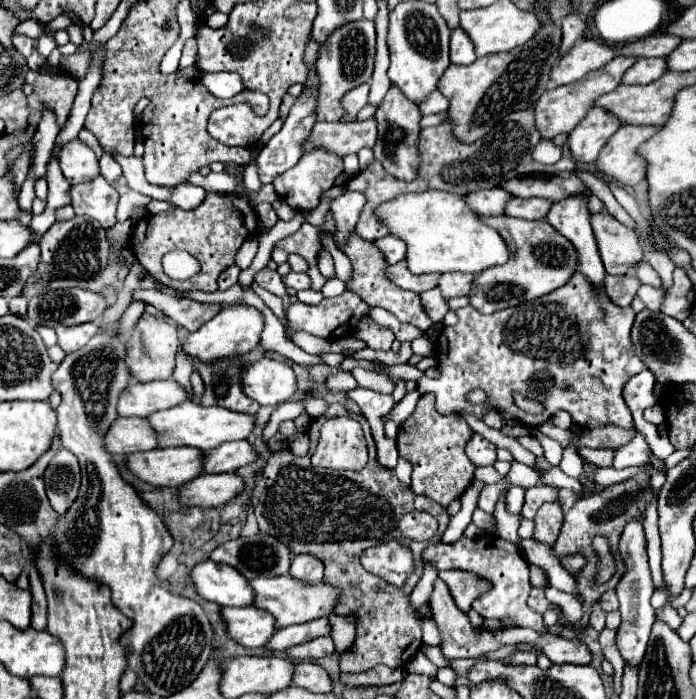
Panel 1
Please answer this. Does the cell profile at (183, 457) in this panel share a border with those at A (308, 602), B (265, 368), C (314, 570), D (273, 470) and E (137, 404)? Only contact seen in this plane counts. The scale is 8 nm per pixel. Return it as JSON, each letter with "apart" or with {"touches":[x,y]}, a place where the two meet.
{"A":"apart","B":"apart","C":"apart","D":"apart","E":"apart"}

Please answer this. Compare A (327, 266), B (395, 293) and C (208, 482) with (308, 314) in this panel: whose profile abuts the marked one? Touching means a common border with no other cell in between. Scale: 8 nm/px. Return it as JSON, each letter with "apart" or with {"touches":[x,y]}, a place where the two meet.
{"A":"apart","B":{"touches":[359,296]},"C":"apart"}

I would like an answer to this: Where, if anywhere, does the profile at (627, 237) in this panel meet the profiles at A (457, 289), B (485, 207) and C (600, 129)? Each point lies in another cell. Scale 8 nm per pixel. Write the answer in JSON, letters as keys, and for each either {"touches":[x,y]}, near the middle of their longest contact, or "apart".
{"A":"apart","B":"apart","C":"apart"}

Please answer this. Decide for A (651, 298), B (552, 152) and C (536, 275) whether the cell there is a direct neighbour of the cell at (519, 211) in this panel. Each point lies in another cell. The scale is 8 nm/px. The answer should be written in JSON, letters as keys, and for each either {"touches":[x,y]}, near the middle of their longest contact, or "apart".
{"A":"apart","B":"apart","C":{"touches":[524,219]}}

